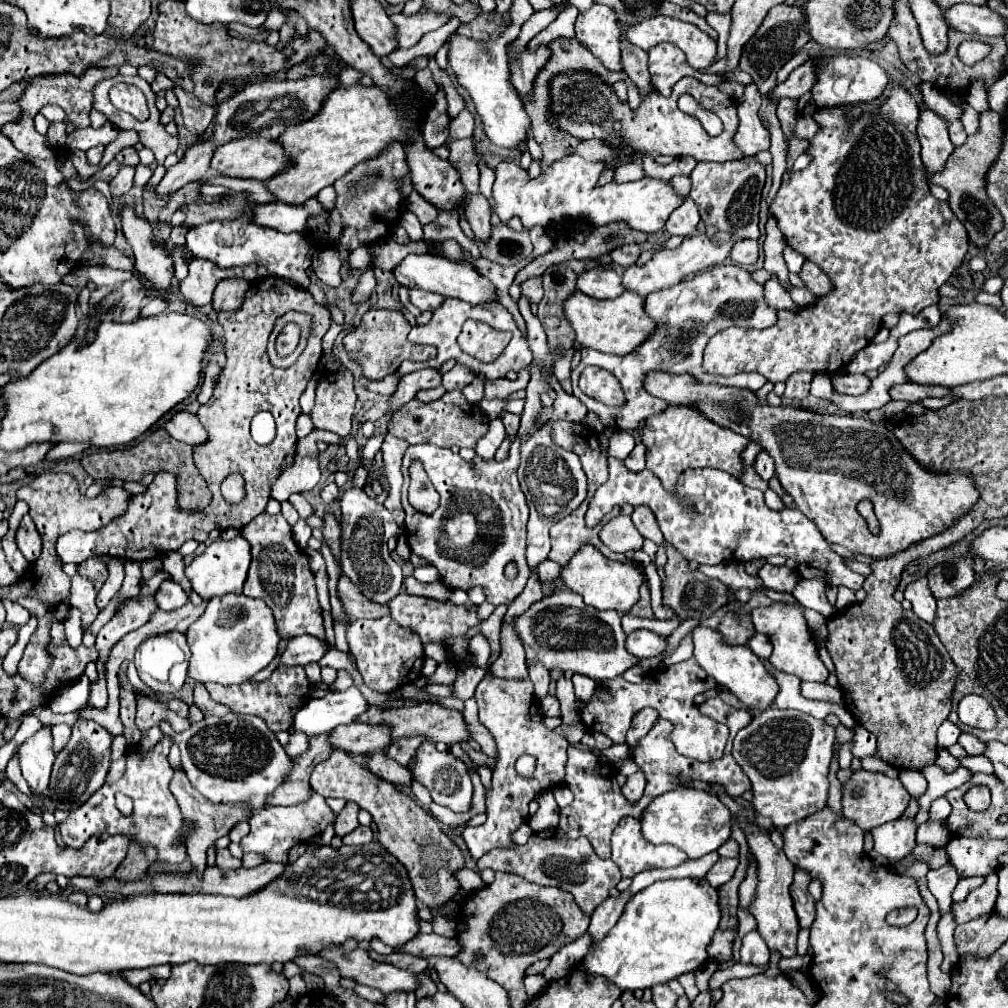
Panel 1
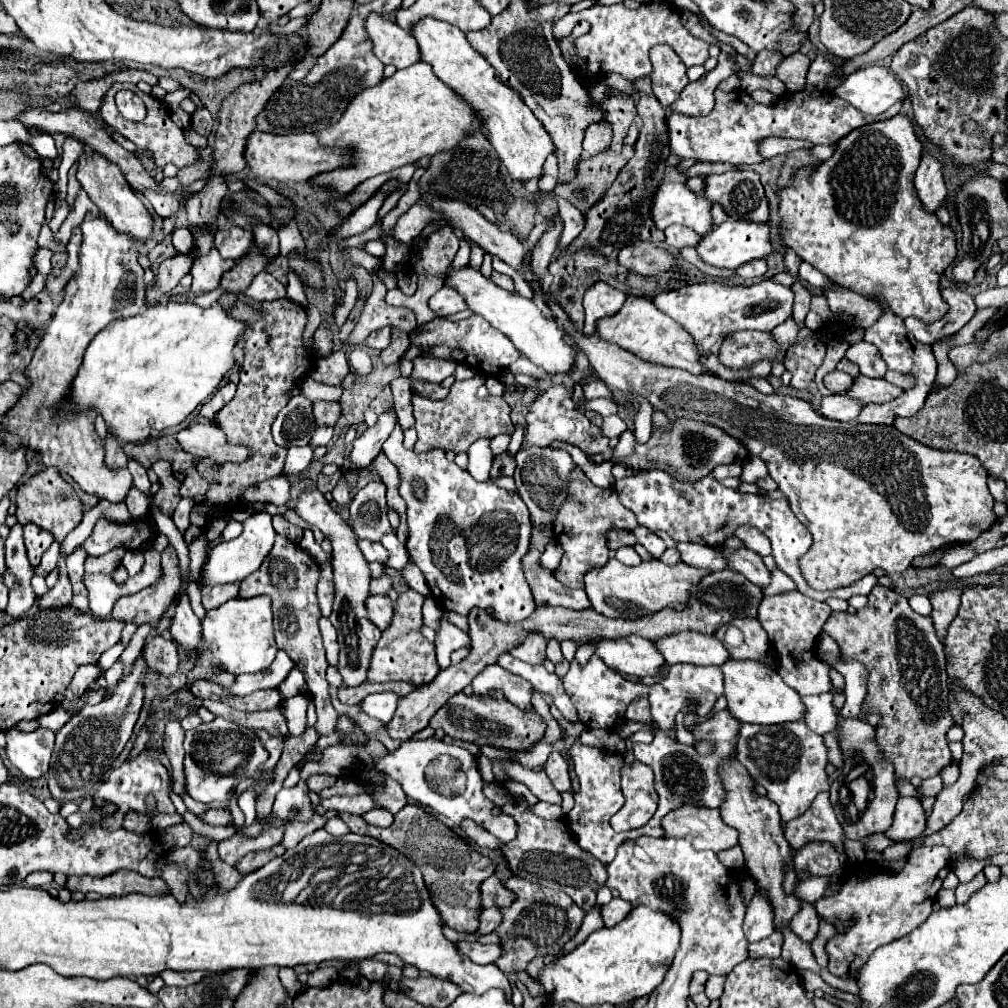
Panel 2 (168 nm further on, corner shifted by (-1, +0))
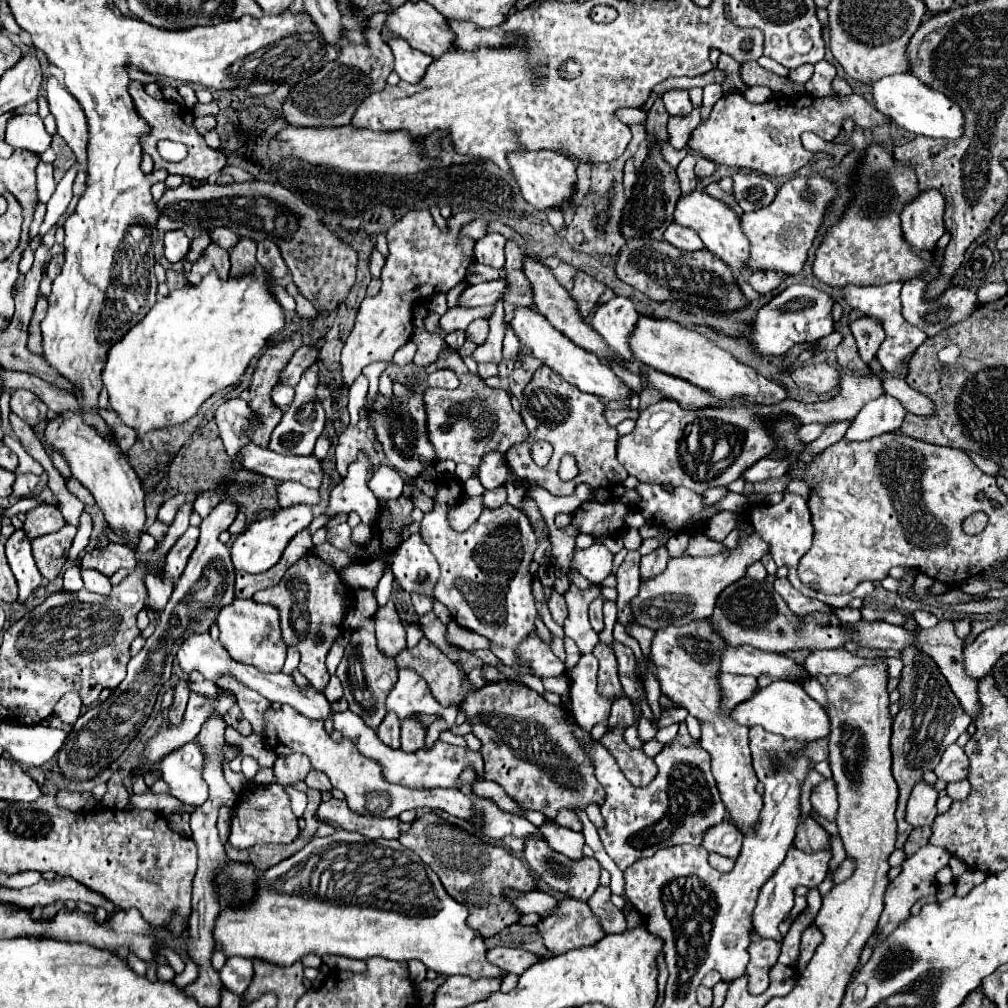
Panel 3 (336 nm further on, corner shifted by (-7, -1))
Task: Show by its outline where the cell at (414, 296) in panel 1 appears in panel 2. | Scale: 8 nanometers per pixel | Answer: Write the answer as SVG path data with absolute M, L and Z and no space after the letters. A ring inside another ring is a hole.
M443 286L437 294L433 294L433 296L429 298L429 308L431 308L437 316L451 316L451 314L455 314L455 312L465 310L467 306L465 306L463 296L461 296L457 290Z

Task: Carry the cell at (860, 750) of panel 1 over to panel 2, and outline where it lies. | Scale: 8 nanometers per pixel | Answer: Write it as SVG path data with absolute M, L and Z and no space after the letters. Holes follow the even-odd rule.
M837 660L835 664L831 664L831 668L835 668L837 672L843 674L845 678L845 706L841 708L841 718L857 718L861 712L861 702L865 698L865 678L867 678L867 670L861 662L857 660Z

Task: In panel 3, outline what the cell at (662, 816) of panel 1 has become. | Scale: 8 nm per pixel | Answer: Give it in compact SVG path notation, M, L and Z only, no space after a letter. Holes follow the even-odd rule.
M727 821L711 827L703 837L703 847L707 851L725 855L729 859L739 857L741 843L743 843L743 835L739 833L739 829L733 823L727 823Z

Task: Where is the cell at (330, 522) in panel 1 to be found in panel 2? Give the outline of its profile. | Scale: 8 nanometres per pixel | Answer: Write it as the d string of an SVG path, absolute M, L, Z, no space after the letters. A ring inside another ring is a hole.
M307 490L301 494L299 504L295 506L295 512L315 528L323 532L323 536L331 542L333 546L333 582L335 582L335 602L331 610L331 624L337 630L337 642L341 648L339 654L339 672L343 676L343 682L347 686L359 686L367 680L367 668L369 668L369 658L371 650L375 648L381 630L367 620L367 610L365 610L365 598L369 596L369 580L371 572L367 566L367 560L363 560L363 554L359 552L359 546L355 544L355 534L349 528L349 524L337 514L331 504L325 500L325 496L319 490Z

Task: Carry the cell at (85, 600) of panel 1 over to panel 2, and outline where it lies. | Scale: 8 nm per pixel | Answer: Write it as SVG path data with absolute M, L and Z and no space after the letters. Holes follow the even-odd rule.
M75 548L75 552L71 552L67 556L67 574L69 574L69 580L71 580L71 586L73 586L73 592L75 594L83 594L83 596L89 596L87 592L87 586L83 582L83 562L85 562L87 554L79 548Z

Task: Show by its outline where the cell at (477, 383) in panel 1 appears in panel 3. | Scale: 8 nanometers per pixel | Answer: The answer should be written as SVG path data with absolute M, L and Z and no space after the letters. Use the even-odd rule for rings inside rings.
M489 453L483 457L479 465L479 481L485 487L485 491L499 489L507 481L507 465L503 453Z

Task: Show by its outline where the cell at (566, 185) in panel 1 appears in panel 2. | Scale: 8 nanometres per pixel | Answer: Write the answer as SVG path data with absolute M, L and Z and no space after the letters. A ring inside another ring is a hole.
M663 182L655 200L651 200L651 220L659 230L671 224L683 224L705 236L711 230L711 204L685 184Z

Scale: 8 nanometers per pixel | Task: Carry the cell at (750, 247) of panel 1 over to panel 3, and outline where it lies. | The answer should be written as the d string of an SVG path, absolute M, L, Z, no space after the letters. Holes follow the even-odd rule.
M757 271L749 277L749 285L757 293L769 293L781 285L781 277L775 271Z

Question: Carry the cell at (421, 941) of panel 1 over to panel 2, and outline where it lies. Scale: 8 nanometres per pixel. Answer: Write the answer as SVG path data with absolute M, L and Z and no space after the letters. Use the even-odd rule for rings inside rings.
M457 942L457 952L467 956L477 964L491 964L501 956L499 944L479 944L479 942Z

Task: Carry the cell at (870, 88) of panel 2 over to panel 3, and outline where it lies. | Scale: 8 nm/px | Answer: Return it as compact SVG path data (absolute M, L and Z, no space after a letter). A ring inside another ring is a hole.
M911 73L901 75L889 75L881 81L873 83L873 99L877 111L893 119L899 127L915 133L915 135L927 135L935 139L957 139L965 131L965 115L961 113L961 107L943 93L929 89L925 83L917 81Z

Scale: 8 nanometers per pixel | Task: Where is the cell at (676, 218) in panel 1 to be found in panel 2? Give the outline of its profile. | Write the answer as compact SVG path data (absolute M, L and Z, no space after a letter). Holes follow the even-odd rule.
M673 224L673 226L665 228L665 240L669 246L679 250L681 246L695 246L699 242L699 234L693 232L693 228Z

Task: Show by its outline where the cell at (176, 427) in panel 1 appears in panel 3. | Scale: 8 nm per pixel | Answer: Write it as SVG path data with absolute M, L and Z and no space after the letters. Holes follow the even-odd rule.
M253 443L241 449L239 459L245 469L261 471L263 475L269 475L277 481L299 481L313 489L321 487L323 473L325 473L321 461L315 455L289 457L289 455L273 453Z

